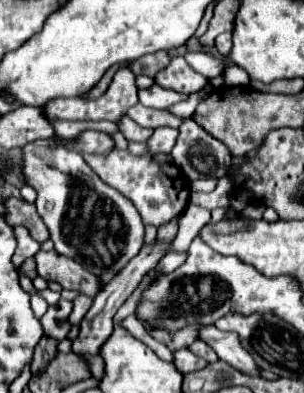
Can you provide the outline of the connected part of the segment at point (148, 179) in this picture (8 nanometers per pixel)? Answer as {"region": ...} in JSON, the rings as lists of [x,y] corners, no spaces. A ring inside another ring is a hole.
{"region":[[[158,127],[154,129],[152,137],[148,139],[148,151],[146,155],[132,155],[122,149],[110,151],[110,155],[82,155],[86,163],[92,167],[92,171],[110,187],[120,191],[126,199],[132,201],[132,205],[138,209],[144,225],[160,227],[162,223],[172,221],[178,217],[190,199],[190,181],[168,161],[156,161],[156,155],[170,153],[176,143],[178,131],[172,127]]]}

